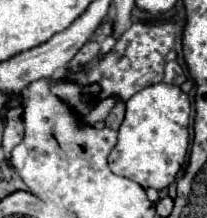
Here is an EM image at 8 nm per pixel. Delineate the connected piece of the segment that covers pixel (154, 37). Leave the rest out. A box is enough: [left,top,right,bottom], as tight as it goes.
[66,22,176,130]

